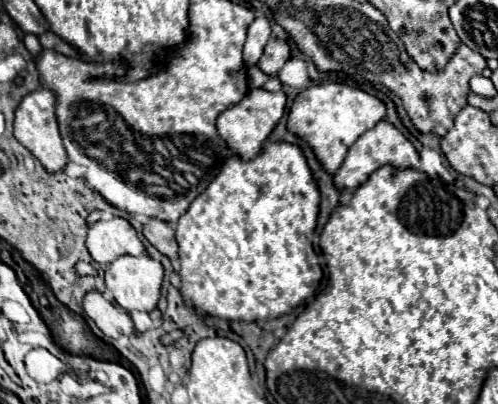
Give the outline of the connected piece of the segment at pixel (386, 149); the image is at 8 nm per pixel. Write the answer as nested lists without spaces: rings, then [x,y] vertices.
[[[381,120],[379,124],[375,124],[369,132],[365,132],[363,136],[359,136],[359,140],[349,148],[341,168],[337,170],[337,174],[333,176],[333,182],[339,190],[357,190],[361,184],[367,182],[367,178],[371,176],[371,172],[375,172],[377,168],[385,166],[385,164],[391,164],[399,170],[405,170],[405,168],[419,168],[419,154],[415,150],[415,146],[393,126],[389,124],[387,120]]]

